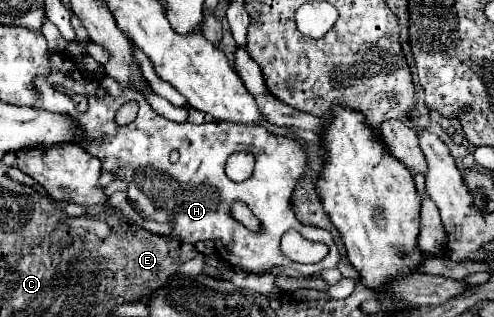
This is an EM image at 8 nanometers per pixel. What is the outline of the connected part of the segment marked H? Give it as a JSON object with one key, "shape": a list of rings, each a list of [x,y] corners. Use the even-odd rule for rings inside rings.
{"shape":[[[53,53],[53,57],[49,57],[49,73],[45,77],[37,77],[37,81],[33,81],[33,89],[37,89],[37,109],[65,113],[77,121],[77,129],[81,129],[81,137],[85,137],[87,151],[101,159],[103,171],[127,185],[127,199],[139,215],[173,225],[169,239],[185,243],[213,241],[227,263],[249,273],[271,273],[273,265],[283,265],[297,269],[303,275],[315,275],[321,269],[337,267],[341,261],[339,249],[329,231],[303,225],[295,217],[291,197],[297,179],[305,171],[305,151],[295,139],[275,135],[269,129],[255,125],[245,127],[217,121],[191,125],[167,121],[157,115],[135,89],[121,89],[121,85],[111,81],[109,75],[103,75],[103,79],[89,79],[79,71],[77,63],[63,53]],[[53,83],[61,89],[53,89]],[[73,95],[85,95],[89,99],[87,113],[79,113],[75,109]],[[125,101],[139,103],[137,119],[129,125],[117,125],[115,113]],[[171,151],[179,153],[177,161],[171,161]],[[237,151],[245,151],[255,157],[251,177],[241,183],[231,181],[223,171],[225,161]],[[237,201],[245,203],[261,221],[261,231],[249,231],[241,221],[229,217],[229,209]],[[289,229],[299,231],[309,241],[325,243],[329,247],[329,255],[315,265],[303,265],[287,259],[281,253],[281,237]]]}

